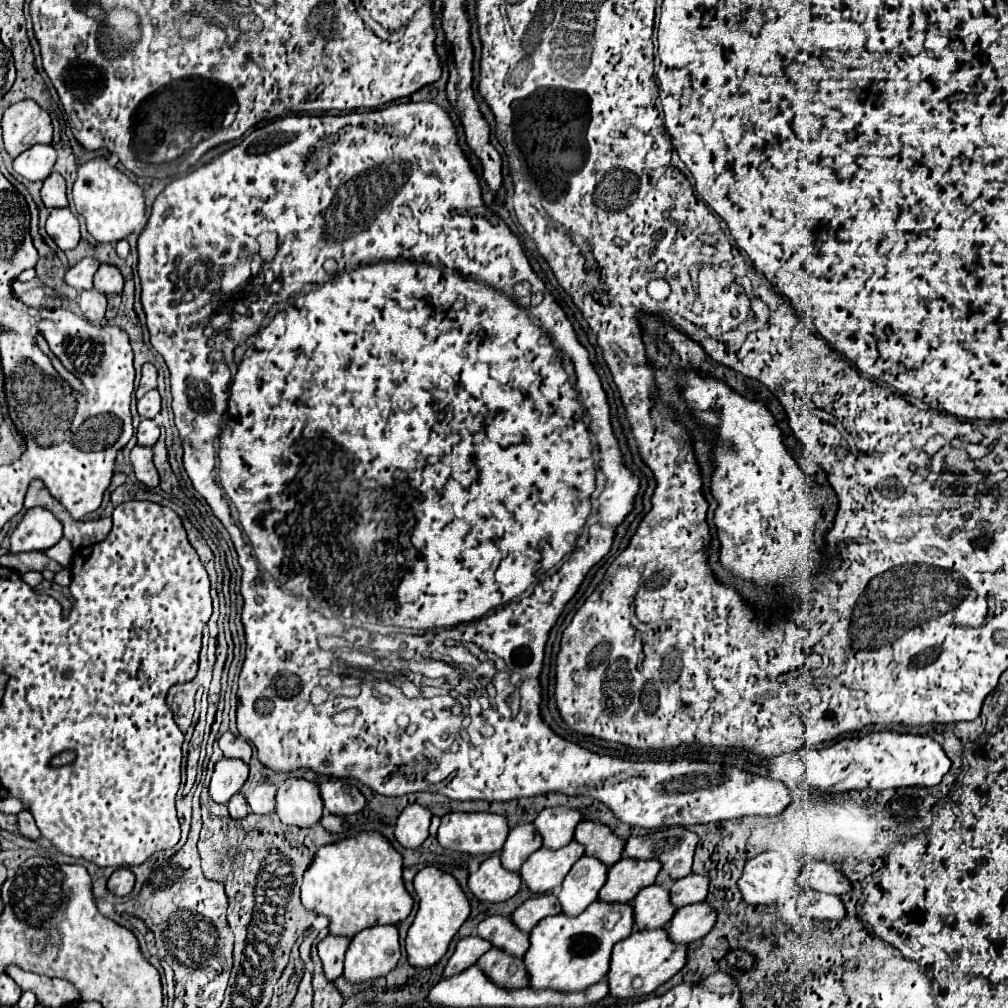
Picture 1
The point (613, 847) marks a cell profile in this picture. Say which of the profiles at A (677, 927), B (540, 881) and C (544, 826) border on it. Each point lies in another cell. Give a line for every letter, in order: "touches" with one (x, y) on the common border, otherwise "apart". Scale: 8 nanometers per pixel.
A: apart
B: touches (579, 844)
C: touches (574, 829)

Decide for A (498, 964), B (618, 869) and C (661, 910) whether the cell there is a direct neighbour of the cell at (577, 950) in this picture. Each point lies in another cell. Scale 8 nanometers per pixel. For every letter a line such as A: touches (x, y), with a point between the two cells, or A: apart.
A: touches (525, 971)
B: touches (613, 902)
C: touches (633, 915)

